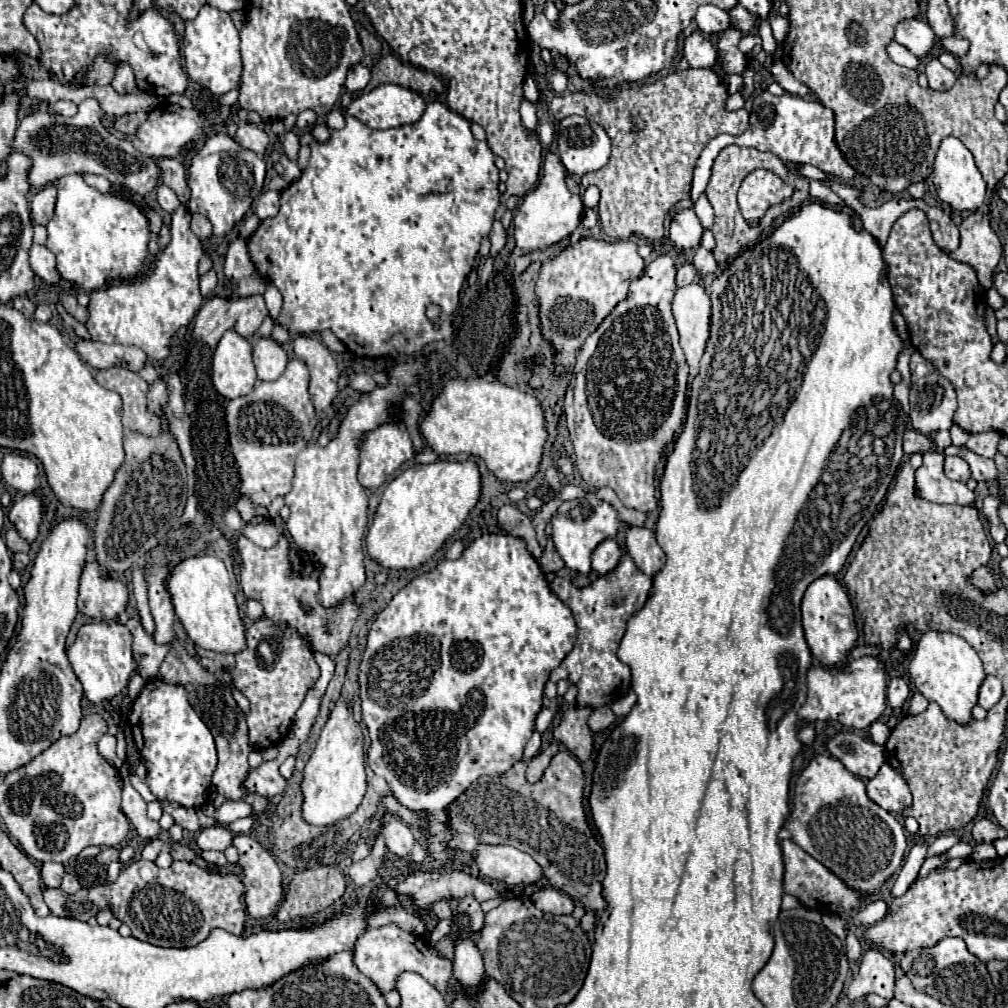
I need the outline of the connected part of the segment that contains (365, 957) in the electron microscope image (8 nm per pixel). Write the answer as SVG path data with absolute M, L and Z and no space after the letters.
M386 924L380 928L366 930L354 948L354 964L362 974L366 974L384 994L396 988L396 980L402 972L416 972L424 980L428 980L438 992L450 992L450 978L452 978L452 962L444 960L434 952L434 948L422 940L420 936L402 930L398 924Z

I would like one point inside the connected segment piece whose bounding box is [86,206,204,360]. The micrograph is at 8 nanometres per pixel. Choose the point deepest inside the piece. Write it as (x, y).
(148, 312)

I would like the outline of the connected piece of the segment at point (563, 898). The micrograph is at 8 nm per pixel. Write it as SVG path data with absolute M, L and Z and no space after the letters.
M544 888L544 890L534 892L532 902L542 912L550 912L550 914L572 914L574 910L572 898L556 888Z

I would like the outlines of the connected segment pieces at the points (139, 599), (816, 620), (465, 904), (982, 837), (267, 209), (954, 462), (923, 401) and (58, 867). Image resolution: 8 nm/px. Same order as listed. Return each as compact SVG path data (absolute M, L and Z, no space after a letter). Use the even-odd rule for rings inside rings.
M140 564L132 570L132 586L134 586L134 596L136 596L136 606L138 606L142 626L148 634L152 634L154 632L154 620L152 620L152 614L148 608L148 580L144 576L144 564Z
M826 574L816 578L808 588L806 594L802 598L802 628L804 628L804 636L806 642L814 654L814 660L824 664L824 666L836 666L842 664L846 660L848 650L854 646L858 632L854 628L854 610L852 604L844 592L844 588L840 586L840 582ZM832 616L846 616L850 620L850 628L840 628L832 622Z
M466 896L466 898L460 902L458 908L470 916L470 920L472 920L472 930L474 930L474 932L480 932L480 930L484 928L484 916L486 916L486 914L482 912L480 902L478 902L474 896Z
M982 818L982 820L974 822L972 836L974 836L974 842L994 842L1000 838L1000 828L992 820Z
M266 190L258 202L256 202L256 216L260 220L266 220L266 218L272 218L278 214L278 208L280 208L280 192L272 192L272 190Z
M946 456L944 472L950 480L958 480L958 482L966 482L970 478L970 466L960 456Z
M912 352L910 356L910 372L912 372L912 388L910 388L910 420L914 430L922 434L938 432L938 430L948 430L954 422L954 412L956 412L956 392L954 386L936 372L936 368L922 358L922 354Z
M44 862L42 864L42 882L48 886L48 888L60 888L60 882L64 878L64 866L62 864L56 864L56 862Z

